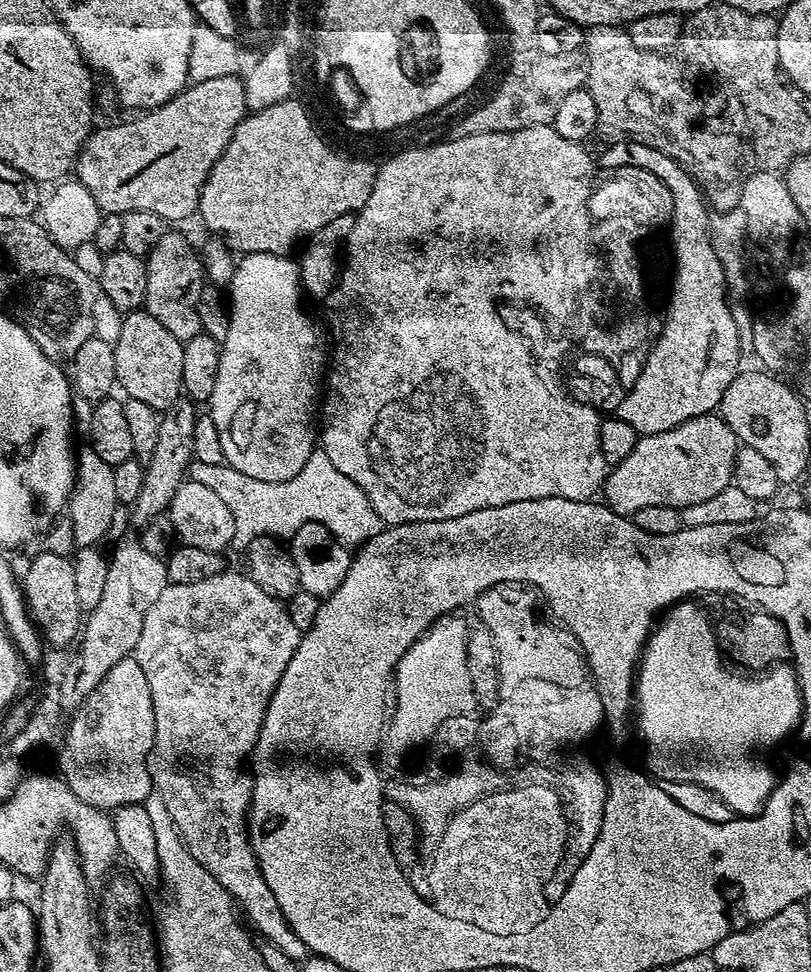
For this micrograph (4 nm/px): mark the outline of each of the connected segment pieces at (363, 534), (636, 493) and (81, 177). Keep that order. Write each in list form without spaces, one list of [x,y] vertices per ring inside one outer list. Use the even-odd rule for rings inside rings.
[[[313,450],[310,458],[306,458],[306,466],[286,482],[262,482],[242,474],[242,470],[234,470],[229,464],[214,466],[195,459],[188,467],[187,479],[214,490],[226,502],[234,516],[233,549],[247,550],[250,542],[263,536],[290,538],[301,526],[306,526],[306,522],[326,526],[337,542],[345,546],[364,544],[382,531],[382,521],[374,506],[370,506],[370,498],[366,498],[346,474],[341,474],[322,450]]]
[[[718,414],[690,418],[662,434],[640,436],[627,458],[614,465],[605,475],[603,503],[618,515],[631,518],[635,512],[646,506],[674,506],[681,509],[694,506],[694,502],[707,502],[714,498],[714,494],[719,494],[732,484],[737,447],[734,430],[730,430],[730,426],[726,426],[726,422]]]
[[[239,75],[227,76],[226,78],[210,78],[210,82],[189,83],[184,91],[179,92],[174,98],[170,98],[170,102],[166,102],[161,108],[154,108],[137,115],[140,116],[137,120],[128,120],[125,124],[112,124],[109,128],[97,127],[82,146],[80,157],[76,159],[75,179],[90,190],[90,194],[94,196],[100,211],[104,214],[123,214],[134,210],[150,210],[150,214],[158,214],[166,222],[184,220],[187,216],[195,217],[200,207],[202,186],[208,181],[208,175],[212,173],[212,167],[215,166],[220,155],[226,150],[234,130],[243,122],[247,112],[246,90],[244,89],[243,79]]]

